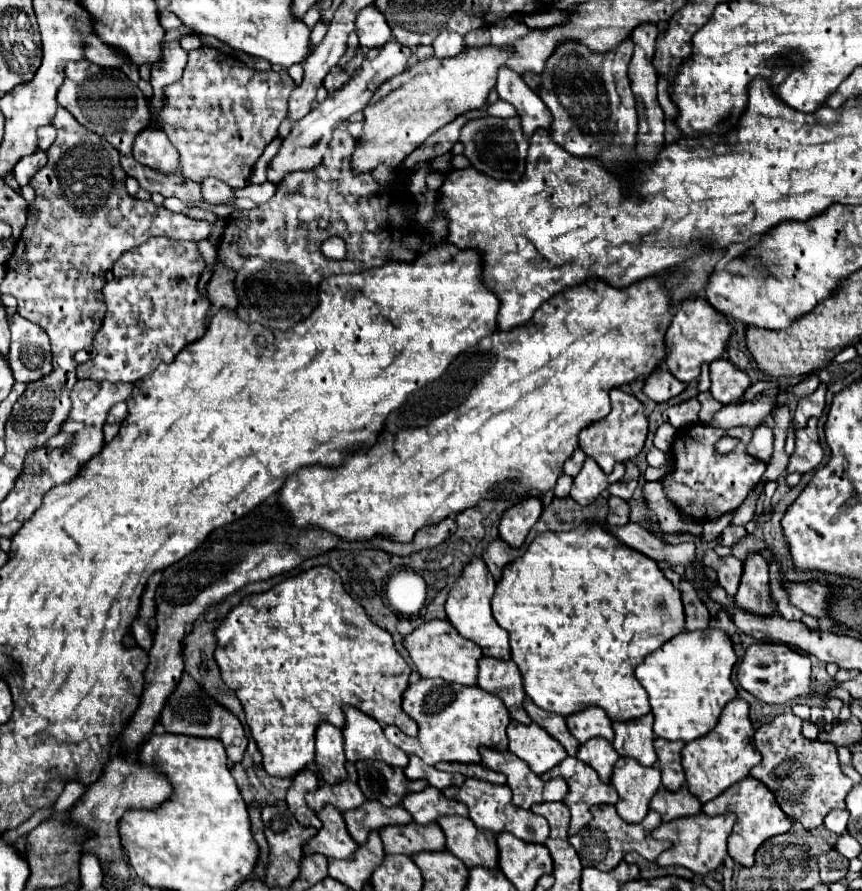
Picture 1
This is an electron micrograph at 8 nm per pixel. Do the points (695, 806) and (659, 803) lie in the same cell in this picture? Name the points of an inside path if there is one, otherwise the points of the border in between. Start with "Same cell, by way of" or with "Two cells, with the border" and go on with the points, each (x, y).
Same cell, by way of (683, 811), (665, 795)

